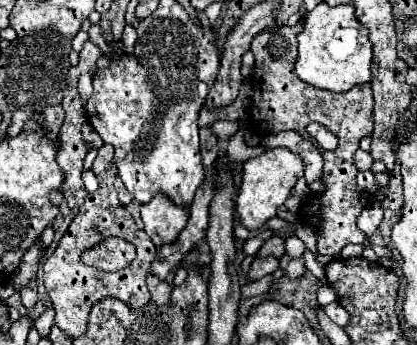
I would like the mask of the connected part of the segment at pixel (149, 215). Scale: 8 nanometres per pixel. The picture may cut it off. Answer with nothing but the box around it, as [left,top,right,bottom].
[142,195,188,247]

